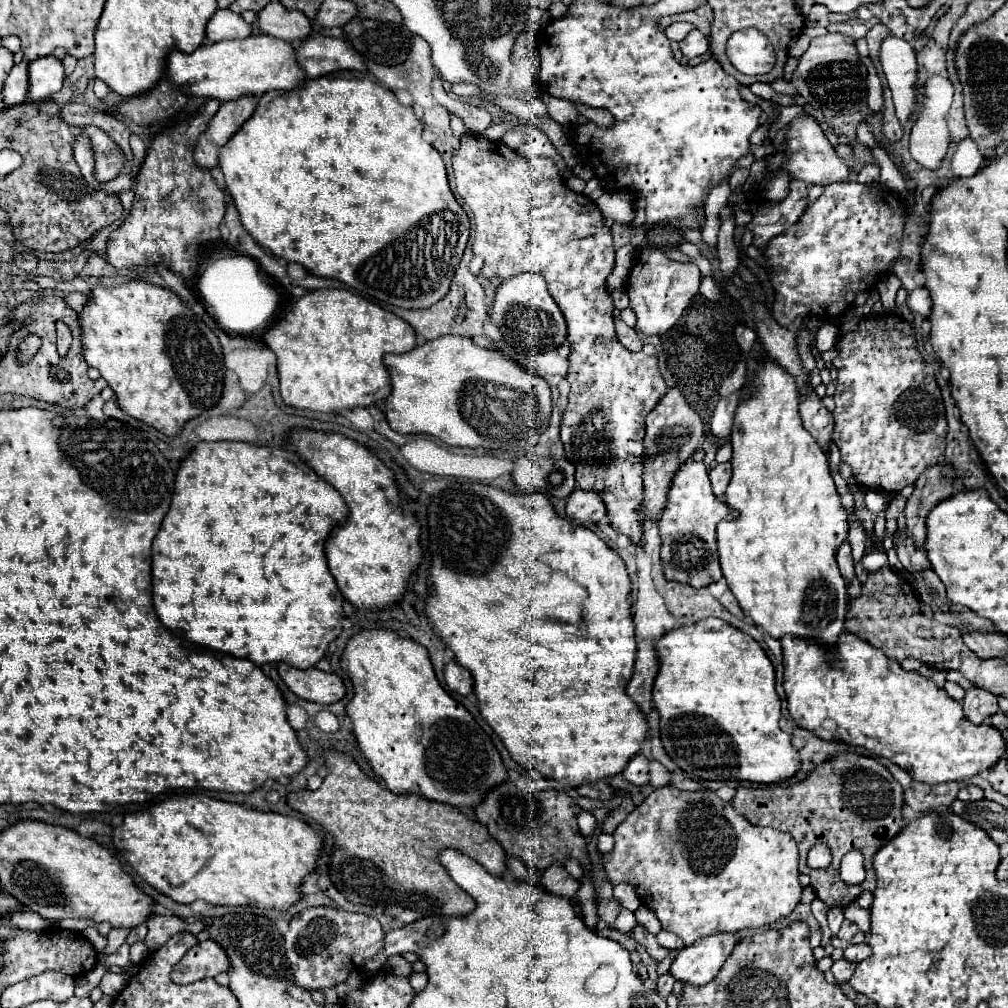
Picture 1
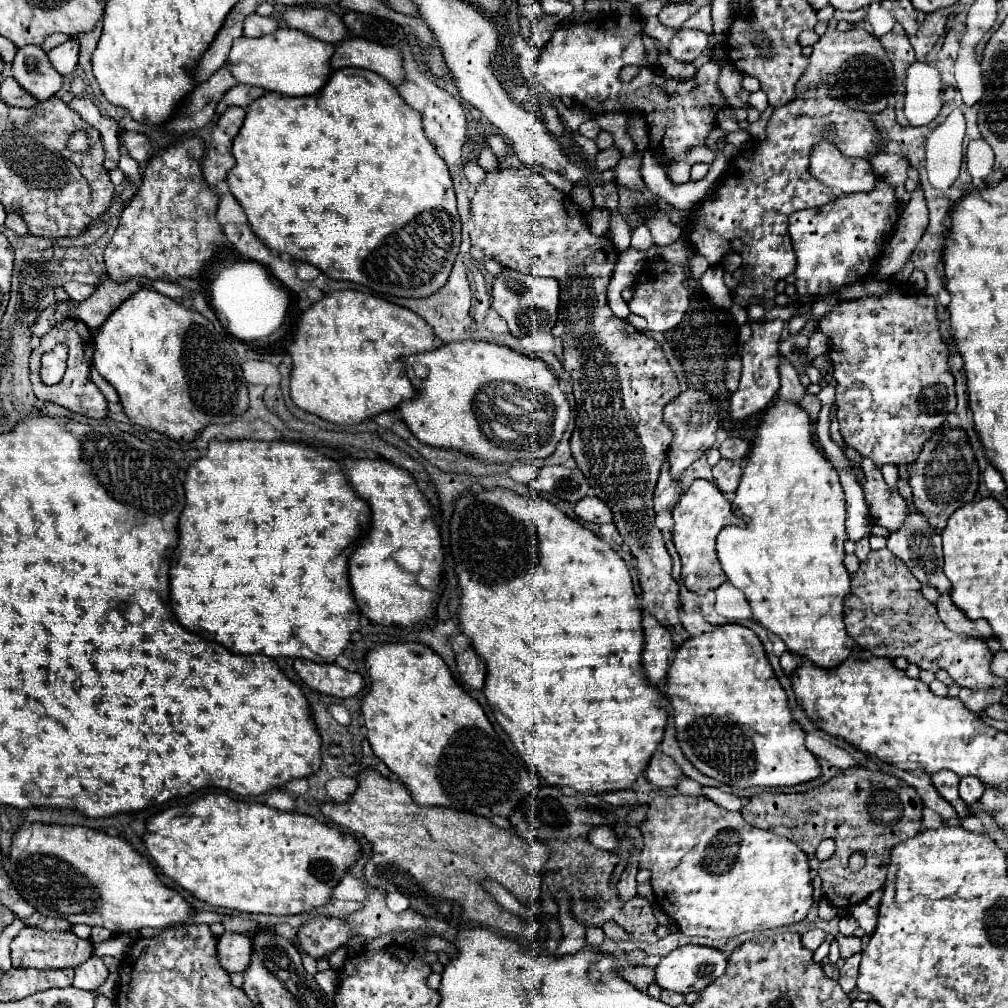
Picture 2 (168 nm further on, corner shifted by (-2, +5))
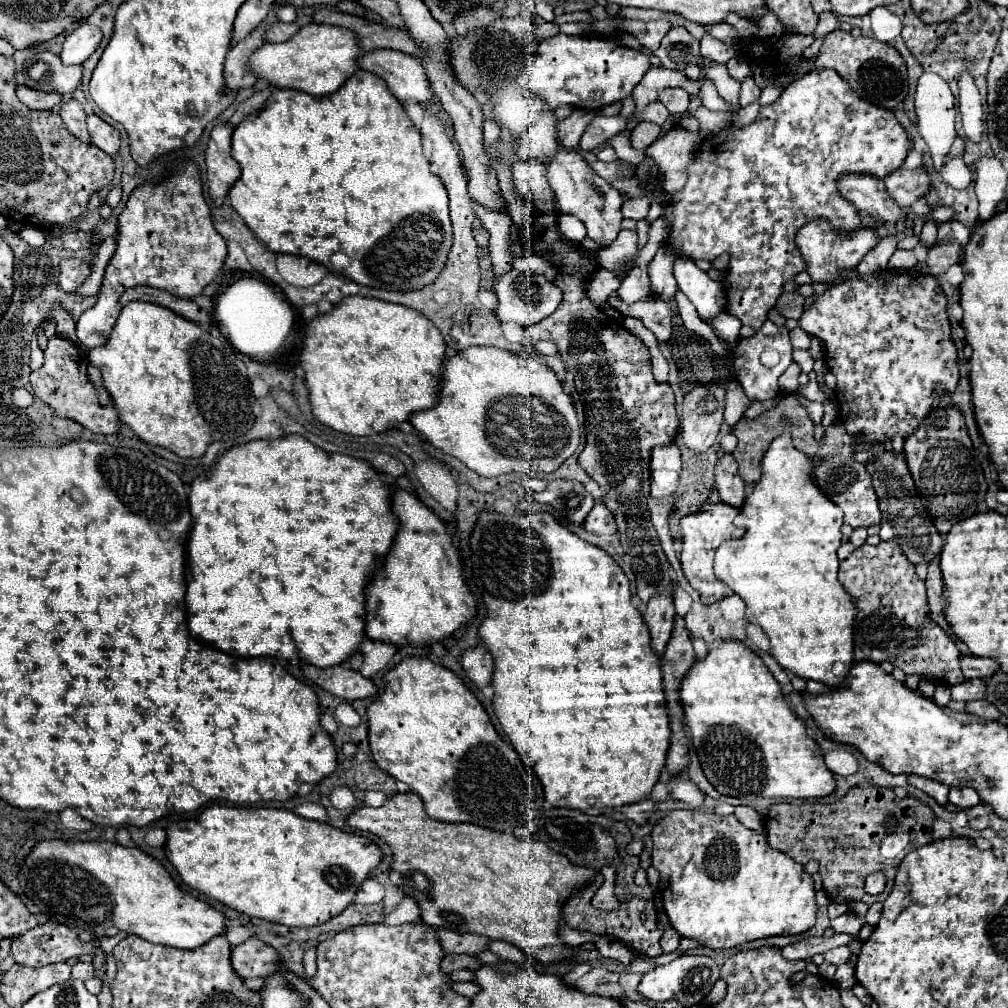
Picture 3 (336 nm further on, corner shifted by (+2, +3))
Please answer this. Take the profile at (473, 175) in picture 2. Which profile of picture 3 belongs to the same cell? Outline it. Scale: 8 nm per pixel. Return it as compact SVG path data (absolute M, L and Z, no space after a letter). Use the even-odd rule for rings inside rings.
M472 200L472 210L474 216L482 222L482 226L490 232L490 244L488 244L490 260L494 266L494 274L498 278L500 274L508 272L514 262L514 254L510 250L510 230L514 222L506 212L490 210L476 200Z

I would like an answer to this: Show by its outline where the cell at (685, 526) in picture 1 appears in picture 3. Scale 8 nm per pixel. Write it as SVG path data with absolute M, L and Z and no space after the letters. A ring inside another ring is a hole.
M706 502L698 512L690 512L680 518L680 530L682 530L680 564L682 564L686 580L690 582L694 590L700 592L704 604L714 604L720 598L732 594L732 590L724 582L720 582L716 574L712 572L712 560L714 560L714 552L720 546L720 542L728 538L740 538L740 534L744 534L744 528L734 526L736 514L738 514L738 508L734 506L728 506L724 502L716 502L716 504Z

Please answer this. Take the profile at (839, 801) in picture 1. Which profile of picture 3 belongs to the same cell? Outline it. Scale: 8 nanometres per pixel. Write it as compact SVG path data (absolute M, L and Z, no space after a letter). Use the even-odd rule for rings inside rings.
M856 786L848 790L848 794L834 804L804 804L804 806L792 806L786 802L772 804L764 820L764 830L766 830L768 844L792 856L796 862L806 864L812 858L820 862L818 872L822 876L824 890L828 892L828 898L832 902L850 904L860 900L870 906L874 902L884 902L888 898L894 884L894 874L902 856L912 848L928 844L932 840L930 830L932 830L934 818L936 818L934 812L912 796L906 796L904 800L894 802L892 788ZM890 834L908 834L906 850L902 850L896 858L886 858L880 852L882 840ZM874 872L886 874L886 888L882 894L870 896L864 890L864 882L866 882L866 876Z

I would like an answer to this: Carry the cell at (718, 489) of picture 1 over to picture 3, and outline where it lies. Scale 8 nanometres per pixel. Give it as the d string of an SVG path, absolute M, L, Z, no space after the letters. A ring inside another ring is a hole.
M724 454L714 466L714 482L720 494L720 500L730 506L742 506L746 488L744 480L738 476L738 466L732 454Z

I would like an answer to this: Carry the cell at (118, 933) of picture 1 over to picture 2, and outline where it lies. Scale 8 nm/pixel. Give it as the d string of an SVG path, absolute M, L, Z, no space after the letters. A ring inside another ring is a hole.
M92 956L90 960L86 960L84 964L80 964L76 968L74 986L82 988L82 990L96 990L106 978L108 978L106 966L102 964L102 960L98 956Z

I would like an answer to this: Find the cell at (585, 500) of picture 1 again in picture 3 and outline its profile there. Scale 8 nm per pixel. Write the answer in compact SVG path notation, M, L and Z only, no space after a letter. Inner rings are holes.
M596 502L594 508L588 512L588 516L582 522L582 528L588 530L588 532L594 532L594 534L610 534L610 532L616 532L614 516L600 502Z

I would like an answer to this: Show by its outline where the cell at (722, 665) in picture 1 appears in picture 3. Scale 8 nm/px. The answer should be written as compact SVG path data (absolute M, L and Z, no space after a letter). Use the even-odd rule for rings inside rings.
M726 640L726 642L720 642L716 644L714 648L708 650L708 654L702 658L702 660L696 660L692 664L692 668L686 672L686 676L682 678L680 682L680 704L682 704L682 710L684 710L684 726L688 728L690 732L690 740L692 740L692 746L698 754L698 760L700 760L700 766L702 766L702 772L704 776L708 778L708 782L720 792L720 794L726 794L726 796L748 796L748 794L756 794L756 796L762 796L762 798L816 798L816 796L826 796L826 794L832 794L834 788L836 788L836 782L834 782L834 776L832 772L824 766L824 758L822 758L822 750L818 748L818 744L806 734L806 728L804 724L792 714L792 710L788 708L788 704L784 702L782 698L782 690L778 686L778 682L774 680L774 676L770 674L770 670L764 666L762 658L750 650L744 642L740 640Z

